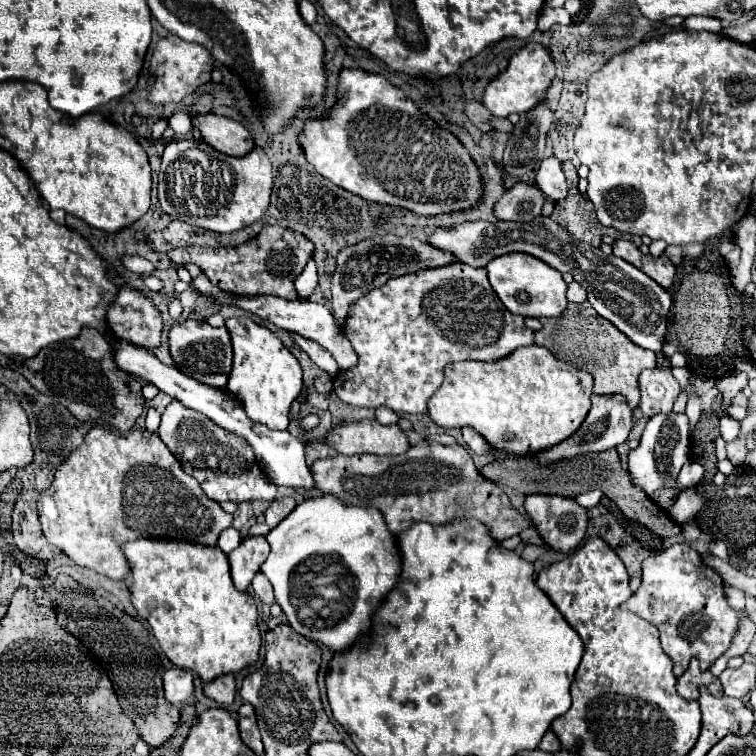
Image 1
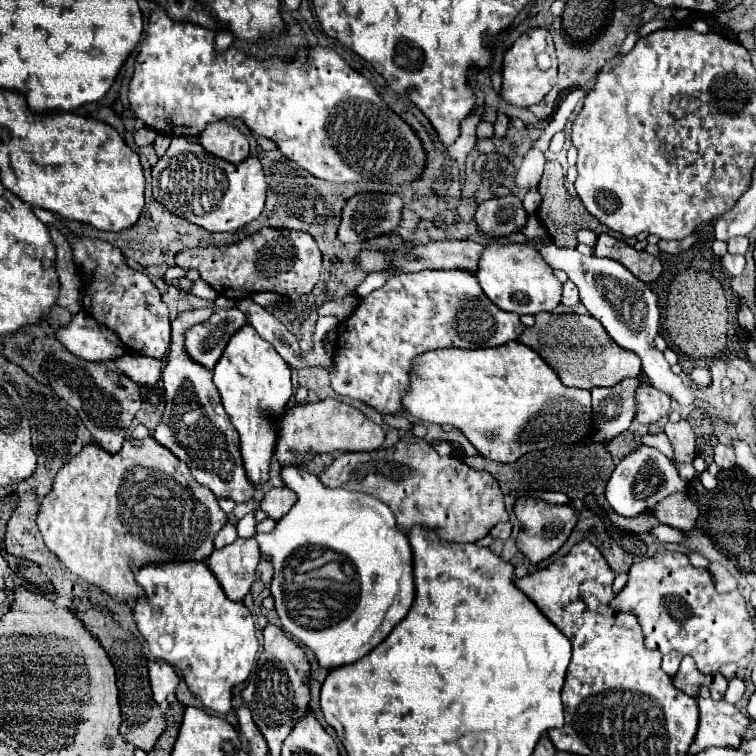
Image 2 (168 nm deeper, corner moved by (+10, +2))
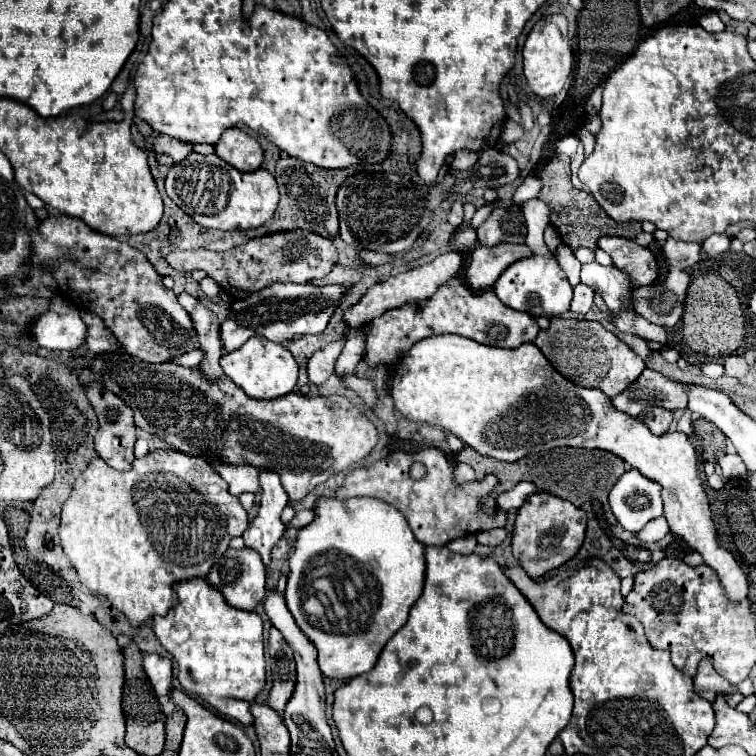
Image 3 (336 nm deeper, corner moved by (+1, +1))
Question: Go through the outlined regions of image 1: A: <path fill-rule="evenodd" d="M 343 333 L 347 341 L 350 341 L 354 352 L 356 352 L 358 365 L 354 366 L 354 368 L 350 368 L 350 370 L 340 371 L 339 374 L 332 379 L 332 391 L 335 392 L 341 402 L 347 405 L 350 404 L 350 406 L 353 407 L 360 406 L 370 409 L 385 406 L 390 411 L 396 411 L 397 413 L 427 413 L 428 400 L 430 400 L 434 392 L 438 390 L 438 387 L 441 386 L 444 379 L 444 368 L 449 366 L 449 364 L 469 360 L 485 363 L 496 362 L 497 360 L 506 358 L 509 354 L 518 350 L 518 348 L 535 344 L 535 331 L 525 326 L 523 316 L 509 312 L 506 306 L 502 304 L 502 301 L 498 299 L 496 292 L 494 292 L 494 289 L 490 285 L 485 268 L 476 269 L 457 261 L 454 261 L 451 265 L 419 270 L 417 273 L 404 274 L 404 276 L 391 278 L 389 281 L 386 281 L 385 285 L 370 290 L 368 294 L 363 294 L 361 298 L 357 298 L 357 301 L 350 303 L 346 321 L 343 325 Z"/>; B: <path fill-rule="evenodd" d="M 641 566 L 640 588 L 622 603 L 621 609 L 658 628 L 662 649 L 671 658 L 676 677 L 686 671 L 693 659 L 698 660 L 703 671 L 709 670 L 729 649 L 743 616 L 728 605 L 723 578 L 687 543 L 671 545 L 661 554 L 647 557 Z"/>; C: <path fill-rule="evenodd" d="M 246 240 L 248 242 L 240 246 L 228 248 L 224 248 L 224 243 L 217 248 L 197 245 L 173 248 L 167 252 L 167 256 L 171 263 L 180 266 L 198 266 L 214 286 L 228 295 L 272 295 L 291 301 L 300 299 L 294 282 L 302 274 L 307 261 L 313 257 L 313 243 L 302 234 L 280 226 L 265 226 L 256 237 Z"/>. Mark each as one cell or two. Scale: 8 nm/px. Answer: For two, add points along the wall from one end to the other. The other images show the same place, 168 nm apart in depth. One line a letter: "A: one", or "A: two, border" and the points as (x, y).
A: one
B: one
C: one

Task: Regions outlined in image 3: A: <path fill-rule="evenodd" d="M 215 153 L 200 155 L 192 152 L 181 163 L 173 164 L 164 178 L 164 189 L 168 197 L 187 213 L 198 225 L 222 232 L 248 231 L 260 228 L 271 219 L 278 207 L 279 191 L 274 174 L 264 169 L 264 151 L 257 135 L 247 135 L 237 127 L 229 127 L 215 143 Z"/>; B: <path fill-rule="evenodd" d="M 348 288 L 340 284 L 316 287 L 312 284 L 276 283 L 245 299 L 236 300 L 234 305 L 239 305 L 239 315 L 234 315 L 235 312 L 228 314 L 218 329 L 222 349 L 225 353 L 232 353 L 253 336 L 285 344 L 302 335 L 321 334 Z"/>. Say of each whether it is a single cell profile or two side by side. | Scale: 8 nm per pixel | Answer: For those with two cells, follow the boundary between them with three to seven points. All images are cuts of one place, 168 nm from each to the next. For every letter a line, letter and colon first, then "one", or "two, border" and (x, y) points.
A: two, border (215, 152), (220, 158), (241, 171), (250, 171), (262, 166)
B: one

